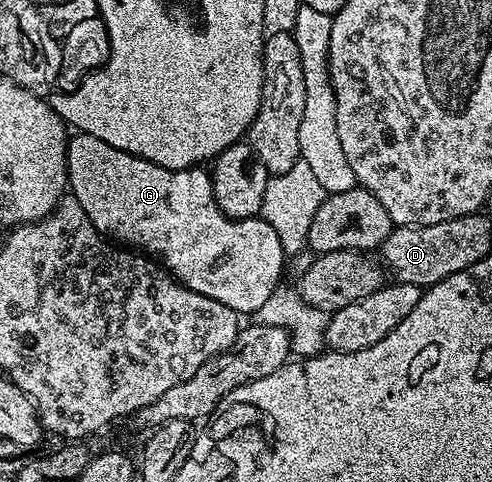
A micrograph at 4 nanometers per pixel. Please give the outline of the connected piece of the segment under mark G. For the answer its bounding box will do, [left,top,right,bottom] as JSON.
[66,133,288,316]

